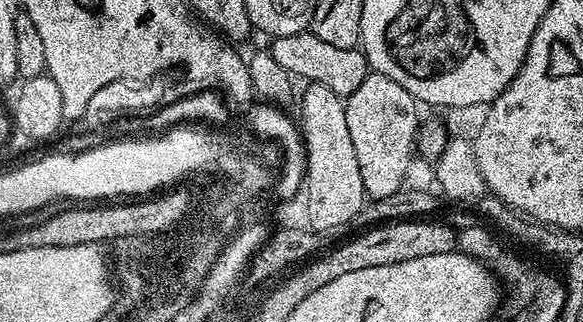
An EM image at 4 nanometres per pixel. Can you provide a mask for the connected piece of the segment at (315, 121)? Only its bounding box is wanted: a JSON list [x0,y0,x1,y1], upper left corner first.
[280,82,367,234]

